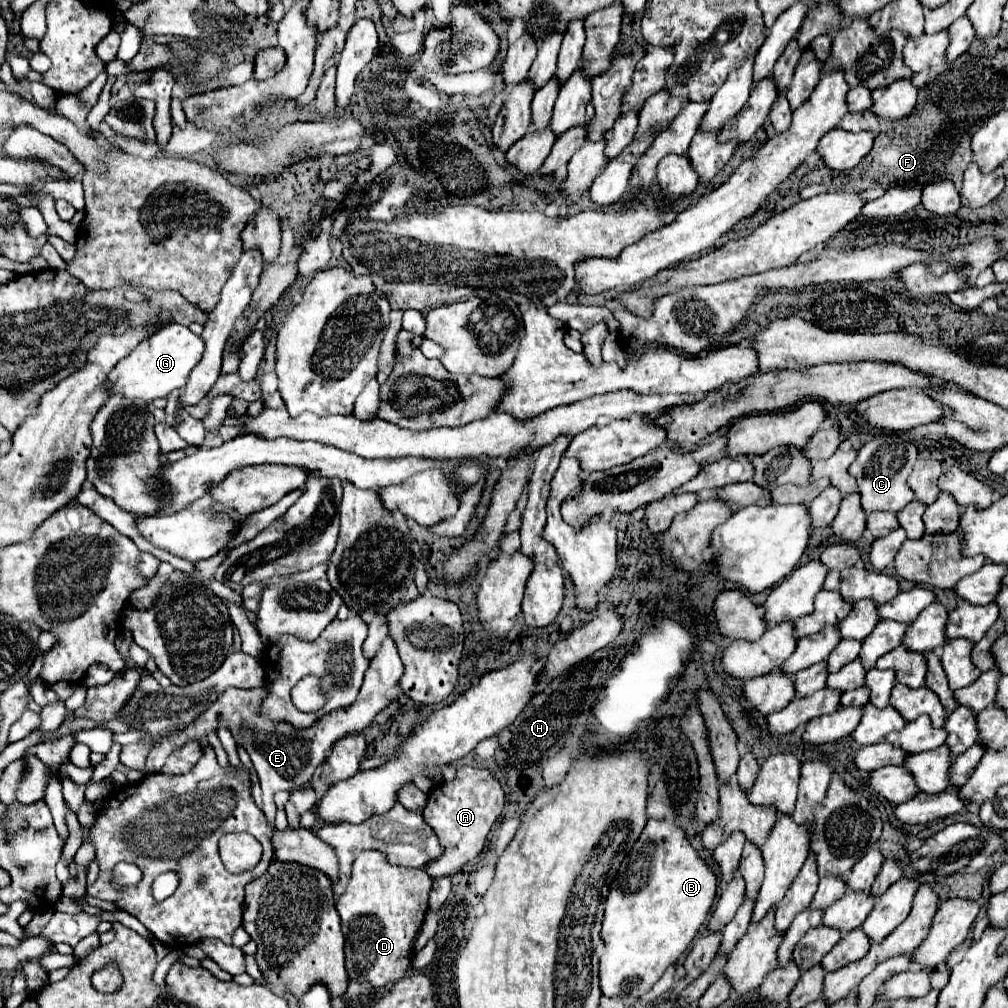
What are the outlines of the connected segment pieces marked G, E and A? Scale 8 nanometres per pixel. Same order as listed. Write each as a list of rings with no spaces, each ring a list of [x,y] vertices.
[[[168,324],[158,332],[150,334],[138,344],[126,358],[122,358],[108,376],[108,392],[122,394],[130,400],[152,402],[156,398],[168,396],[174,388],[184,388],[190,376],[190,370],[202,358],[204,344],[200,336],[190,332],[190,328],[180,324]]]
[[[390,636],[384,638],[380,652],[376,654],[376,658],[372,660],[366,676],[364,676],[364,684],[360,688],[360,694],[356,698],[356,702],[350,708],[342,708],[342,710],[334,710],[326,716],[322,716],[322,720],[318,720],[314,726],[308,728],[294,728],[288,722],[274,722],[266,716],[260,714],[262,708],[262,700],[266,700],[266,688],[252,688],[252,690],[242,690],[242,688],[228,688],[202,716],[198,722],[190,724],[190,728],[184,730],[182,734],[182,742],[180,746],[188,744],[188,740],[202,740],[206,738],[210,732],[218,730],[218,728],[226,728],[232,732],[234,740],[238,746],[242,746],[250,758],[252,764],[256,768],[260,786],[262,786],[262,794],[264,794],[264,814],[270,822],[270,826],[274,824],[274,816],[276,816],[276,806],[272,804],[272,796],[278,790],[294,790],[294,788],[302,788],[310,782],[314,770],[324,762],[328,750],[332,748],[332,744],[336,740],[340,740],[346,734],[352,734],[356,730],[364,730],[374,716],[388,706],[388,700],[384,698],[386,690],[398,686],[398,678],[402,676],[404,666],[398,658],[398,650],[396,644],[390,640]]]
[[[462,766],[456,772],[456,778],[446,784],[438,784],[430,794],[428,794],[428,804],[424,808],[424,822],[434,830],[434,834],[440,840],[440,846],[444,848],[442,856],[430,860],[422,870],[432,876],[450,876],[456,874],[464,864],[474,860],[486,842],[486,836],[500,816],[504,808],[504,790],[500,788],[498,780],[482,768],[472,768],[472,766]]]

